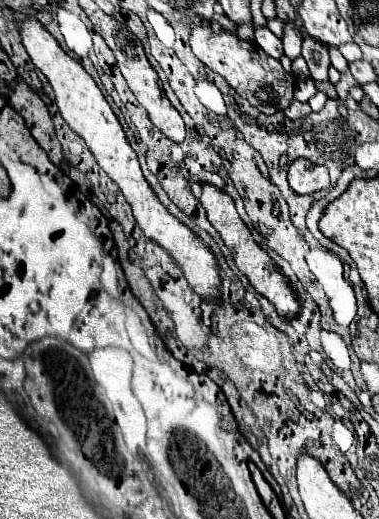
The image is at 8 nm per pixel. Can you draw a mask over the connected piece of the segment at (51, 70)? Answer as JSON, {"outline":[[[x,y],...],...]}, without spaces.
{"outline":[[[24,18],[18,22],[18,30],[22,36],[22,44],[32,60],[32,64],[48,78],[52,90],[54,90],[54,100],[56,106],[62,114],[62,118],[66,120],[66,124],[86,140],[90,152],[94,154],[98,166],[118,184],[120,192],[124,194],[124,198],[128,200],[128,204],[132,206],[134,218],[138,222],[138,226],[142,228],[142,232],[152,238],[154,242],[158,242],[164,250],[168,250],[174,260],[178,262],[178,266],[184,270],[184,276],[188,278],[188,284],[202,294],[208,300],[216,300],[220,296],[218,284],[220,284],[220,268],[216,266],[214,254],[210,252],[210,248],[206,248],[206,244],[194,236],[194,232],[190,228],[186,228],[184,224],[180,224],[156,198],[156,194],[152,192],[150,184],[146,182],[136,152],[132,150],[132,146],[128,144],[124,130],[116,118],[116,114],[112,112],[110,104],[106,102],[104,94],[100,92],[100,88],[96,86],[94,78],[84,70],[84,66],[74,60],[72,56],[68,56],[62,46],[56,42],[56,38],[46,30],[46,26],[38,20],[38,18]]]}

